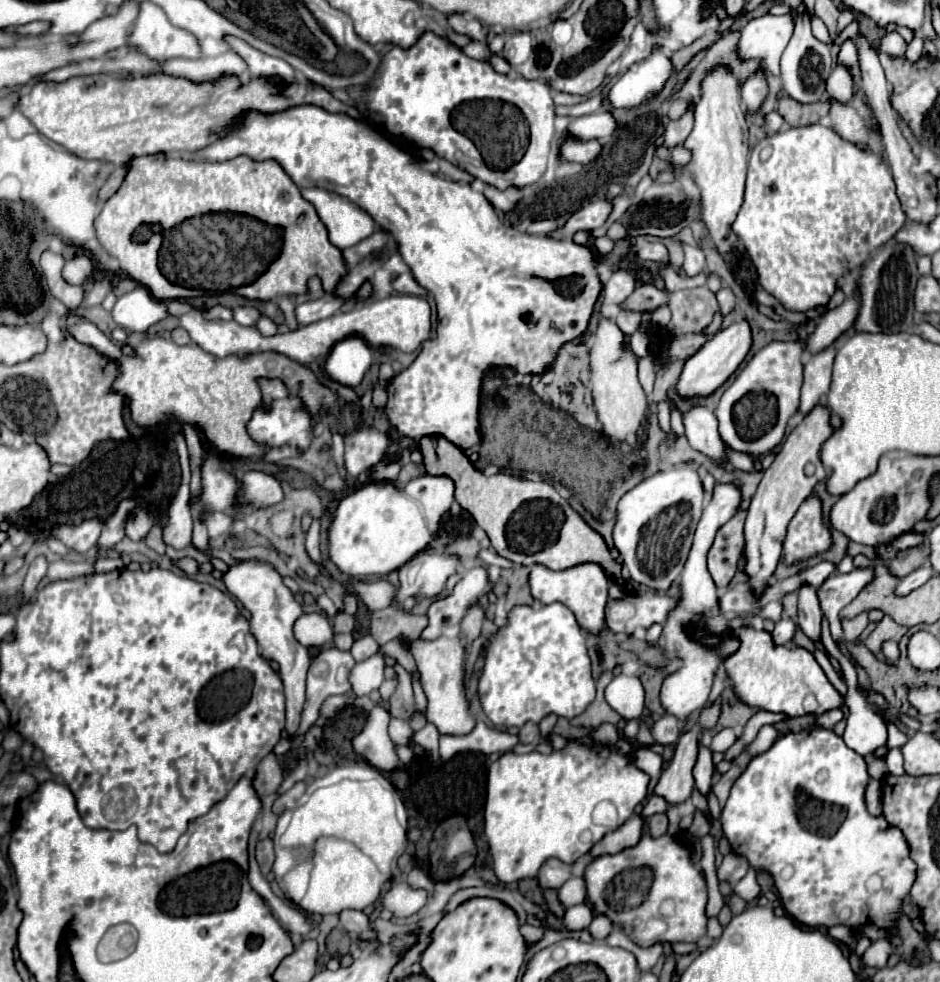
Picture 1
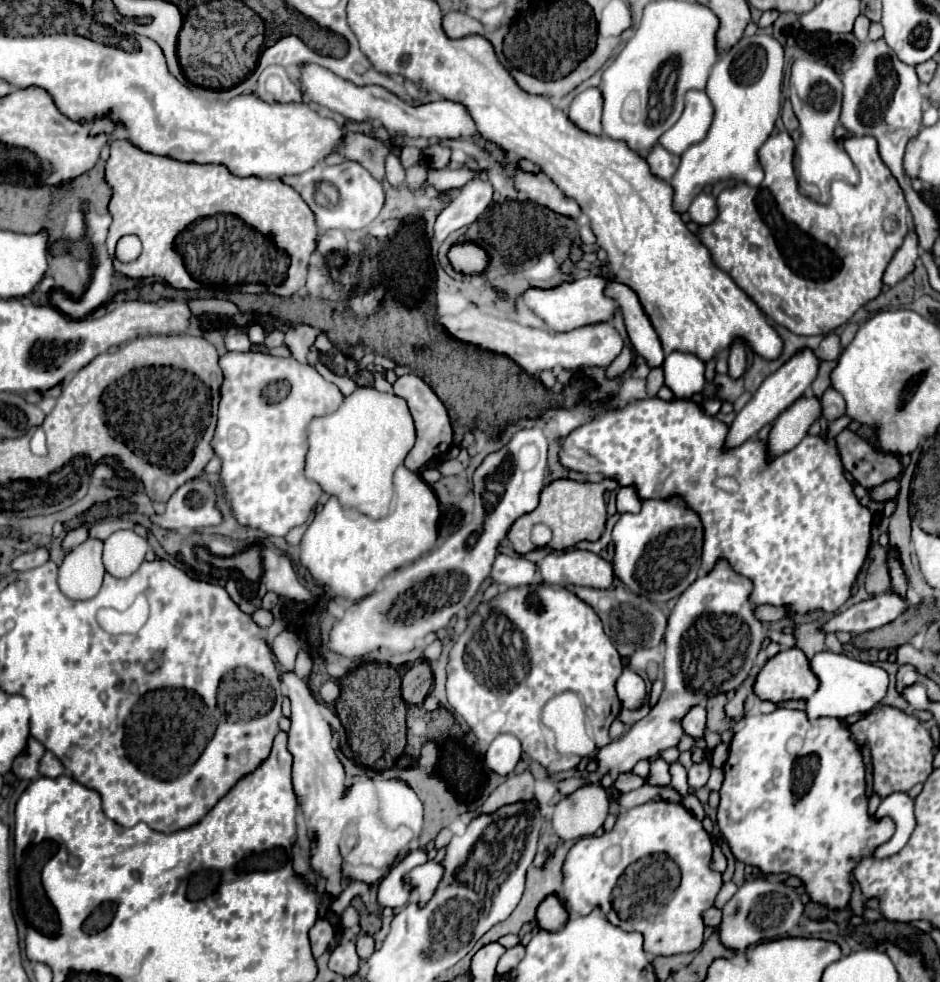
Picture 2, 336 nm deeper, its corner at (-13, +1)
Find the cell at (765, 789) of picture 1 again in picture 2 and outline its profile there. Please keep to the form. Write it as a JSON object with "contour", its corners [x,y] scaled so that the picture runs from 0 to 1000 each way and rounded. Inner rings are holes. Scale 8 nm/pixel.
{"contour":[[[826,721],[821,727],[796,729],[785,737],[781,754],[777,756],[770,788],[764,843],[774,855],[783,876],[809,884],[811,890],[836,888],[847,892],[853,896],[864,919],[885,927],[902,925],[909,906],[909,882],[913,882],[917,874],[928,872],[928,868],[951,849],[949,833],[932,833],[923,829],[921,778],[913,756],[909,756],[904,747],[904,739],[891,731],[862,735],[857,725],[840,721]]]}

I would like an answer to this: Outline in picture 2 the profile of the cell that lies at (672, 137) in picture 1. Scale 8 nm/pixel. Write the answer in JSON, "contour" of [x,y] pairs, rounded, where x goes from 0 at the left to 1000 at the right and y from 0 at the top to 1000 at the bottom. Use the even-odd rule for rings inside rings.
{"contour":[[[698,147],[691,155],[691,159],[687,161],[687,165],[691,165],[691,173],[696,173],[696,177],[700,177],[700,181],[704,181],[706,185],[711,185],[717,177],[717,173],[721,171],[723,159],[713,157],[709,151],[704,151],[702,147]]]}

